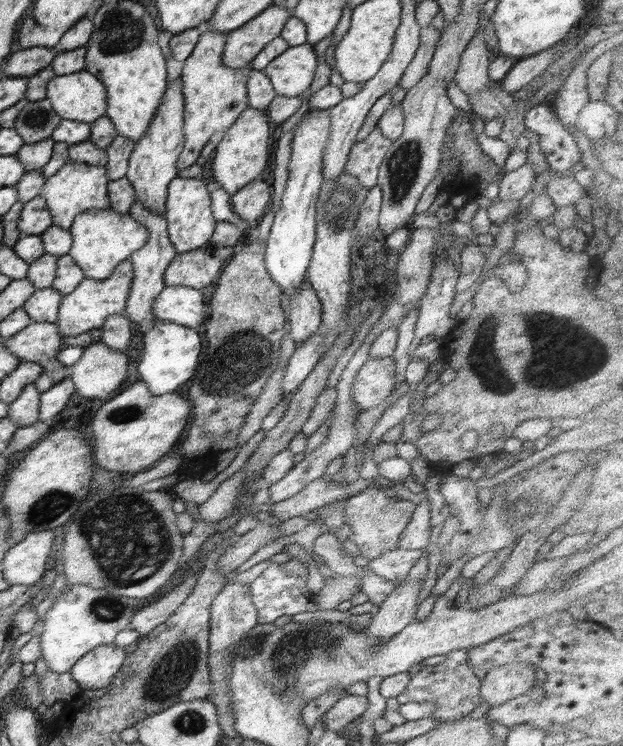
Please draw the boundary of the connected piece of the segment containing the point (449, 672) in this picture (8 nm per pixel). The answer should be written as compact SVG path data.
M453 650L448 657L440 663L426 668L411 675L408 687L398 696L400 705L406 703L432 703L437 706L430 717L440 722L454 721L466 717L470 712L481 704L481 677L472 672L471 666L467 663L467 650Z

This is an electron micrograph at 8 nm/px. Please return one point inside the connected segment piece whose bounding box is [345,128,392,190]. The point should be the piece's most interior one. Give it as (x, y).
(365, 157)

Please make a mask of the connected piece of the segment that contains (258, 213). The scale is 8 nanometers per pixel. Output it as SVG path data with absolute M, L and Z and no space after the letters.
M261 178L230 196L232 210L247 224L255 224L272 202L272 187Z

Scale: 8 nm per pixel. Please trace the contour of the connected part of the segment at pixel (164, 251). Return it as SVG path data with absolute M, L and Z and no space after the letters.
M138 199L133 202L128 213L149 230L149 237L141 249L136 250L129 256L132 263L133 277L126 297L125 310L132 322L138 324L143 320L154 322L157 318L153 315L153 302L164 290L165 270L177 255L177 252L175 246L170 242L167 218L162 213L149 211L149 208L146 208Z

